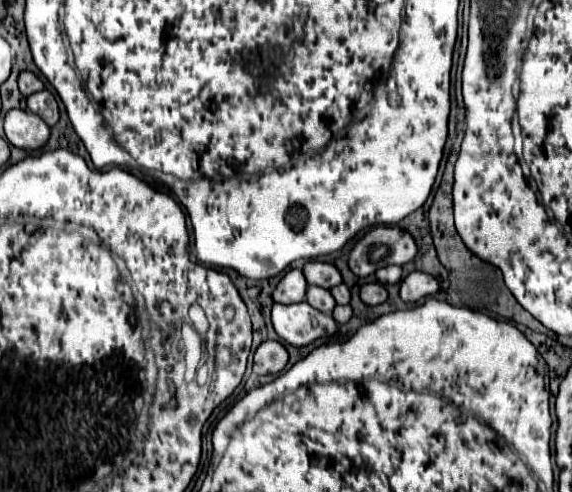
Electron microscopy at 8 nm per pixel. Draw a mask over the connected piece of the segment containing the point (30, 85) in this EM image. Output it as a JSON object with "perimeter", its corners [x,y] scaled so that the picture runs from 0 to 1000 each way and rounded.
{"perimeter":[[[38,144],[31,152],[31,181],[42,197],[49,197],[52,189],[63,189],[63,185],[73,185],[77,181],[77,169],[56,148],[56,144]]]}

